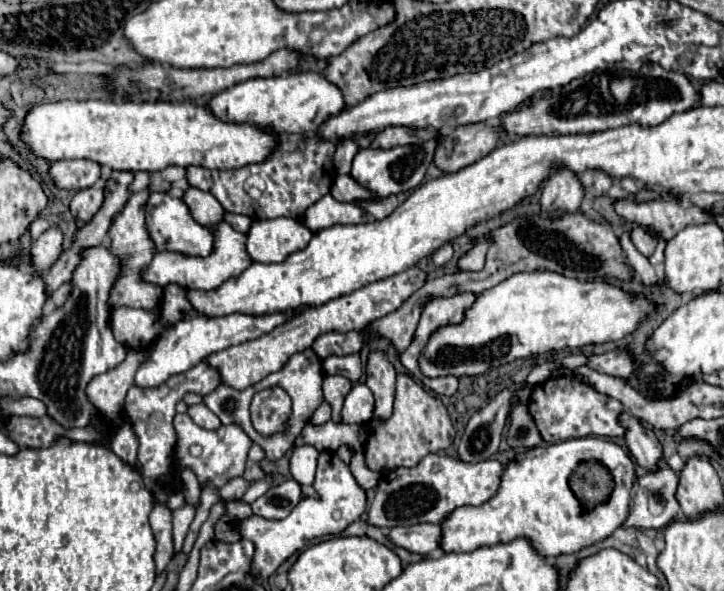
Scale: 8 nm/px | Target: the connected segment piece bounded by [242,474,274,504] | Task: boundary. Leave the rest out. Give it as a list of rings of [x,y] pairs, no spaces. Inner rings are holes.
[[[266,474],[262,480],[254,482],[254,484],[248,488],[248,492],[242,496],[242,500],[248,502],[248,504],[252,504],[252,502],[254,502],[258,496],[262,496],[272,484],[274,484],[274,474]]]

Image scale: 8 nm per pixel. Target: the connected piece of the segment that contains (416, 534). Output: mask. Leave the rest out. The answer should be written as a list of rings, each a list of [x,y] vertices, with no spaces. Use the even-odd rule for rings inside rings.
[[[414,524],[414,526],[394,526],[390,528],[388,540],[400,548],[406,548],[416,554],[428,554],[438,548],[440,542],[440,526],[438,524]]]

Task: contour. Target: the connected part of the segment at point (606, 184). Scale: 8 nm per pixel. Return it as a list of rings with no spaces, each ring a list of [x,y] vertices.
[[[586,170],[580,176],[580,182],[582,182],[582,188],[592,192],[594,196],[604,196],[612,186],[612,178],[606,176],[606,172],[600,172],[600,170]]]

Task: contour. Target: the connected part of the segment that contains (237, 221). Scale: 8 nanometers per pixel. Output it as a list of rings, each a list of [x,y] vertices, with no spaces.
[[[226,214],[224,216],[224,220],[236,230],[236,232],[248,232],[250,230],[250,224],[252,224],[252,220],[248,218],[248,216],[240,216],[240,214]]]

